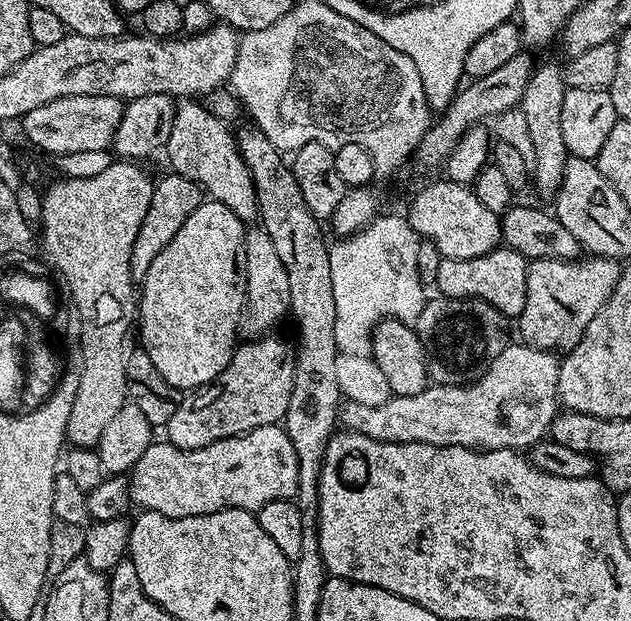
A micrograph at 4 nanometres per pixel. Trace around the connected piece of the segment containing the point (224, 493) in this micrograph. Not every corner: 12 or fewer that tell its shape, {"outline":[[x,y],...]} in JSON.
{"outline":[[279,424],[193,450],[152,442],[129,473],[169,518],[257,510],[299,490]]}

